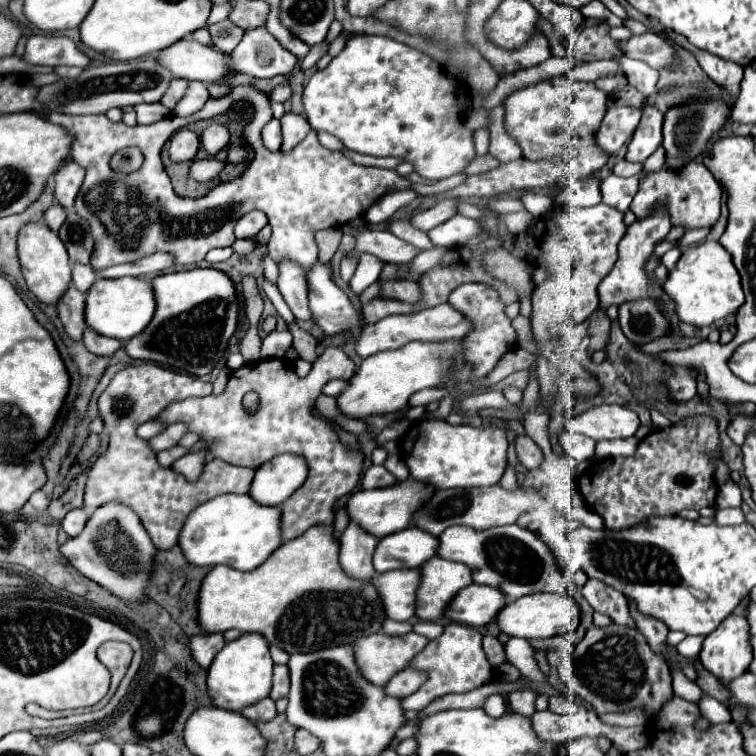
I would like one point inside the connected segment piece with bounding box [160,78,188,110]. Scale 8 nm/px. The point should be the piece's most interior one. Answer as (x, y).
(177, 87)

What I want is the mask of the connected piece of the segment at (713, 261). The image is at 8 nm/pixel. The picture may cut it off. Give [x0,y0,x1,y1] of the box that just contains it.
[662,242,744,326]

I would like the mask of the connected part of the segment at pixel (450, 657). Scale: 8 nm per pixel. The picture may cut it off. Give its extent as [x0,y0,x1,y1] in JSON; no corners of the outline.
[402,622,494,710]

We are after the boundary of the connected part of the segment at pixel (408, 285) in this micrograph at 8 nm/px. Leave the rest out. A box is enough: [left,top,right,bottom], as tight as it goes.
[382,280,420,302]

